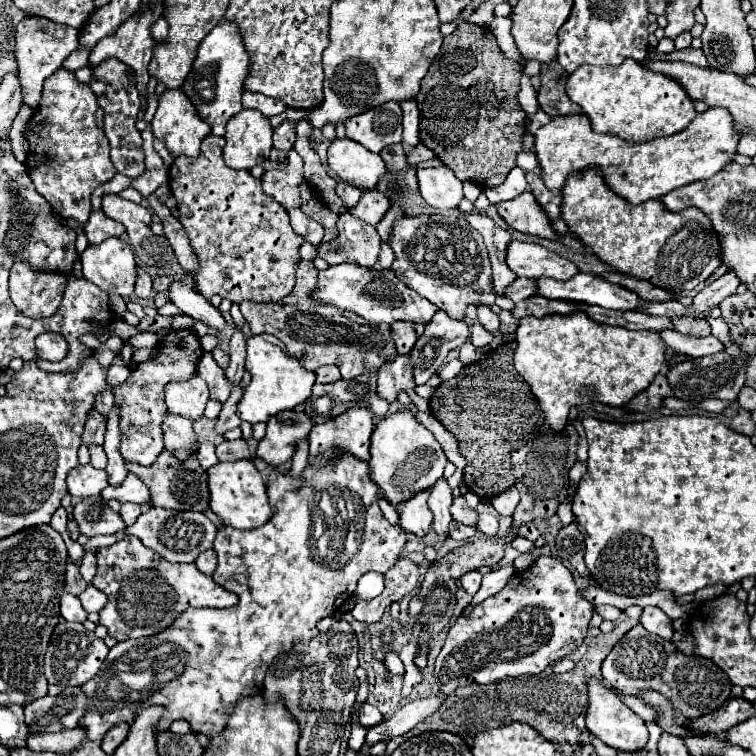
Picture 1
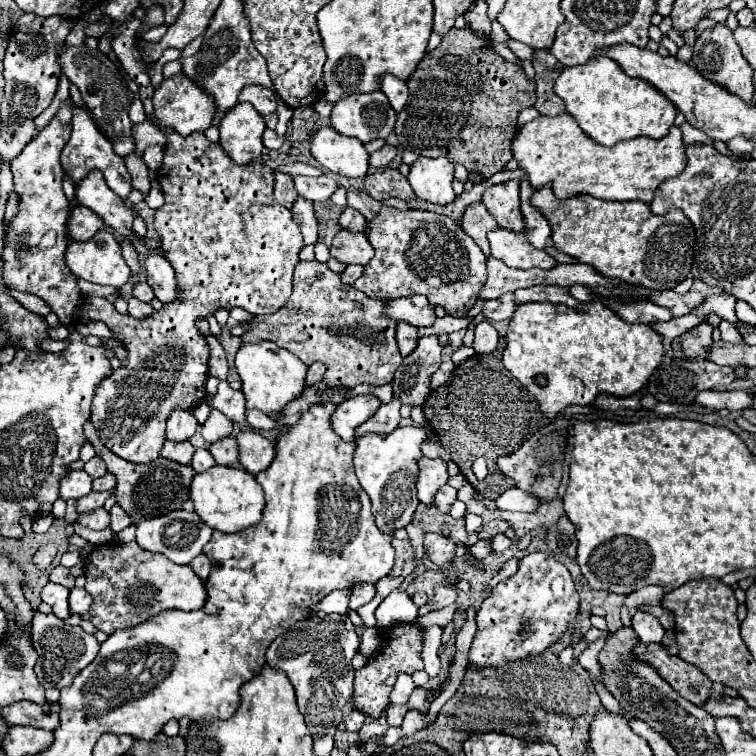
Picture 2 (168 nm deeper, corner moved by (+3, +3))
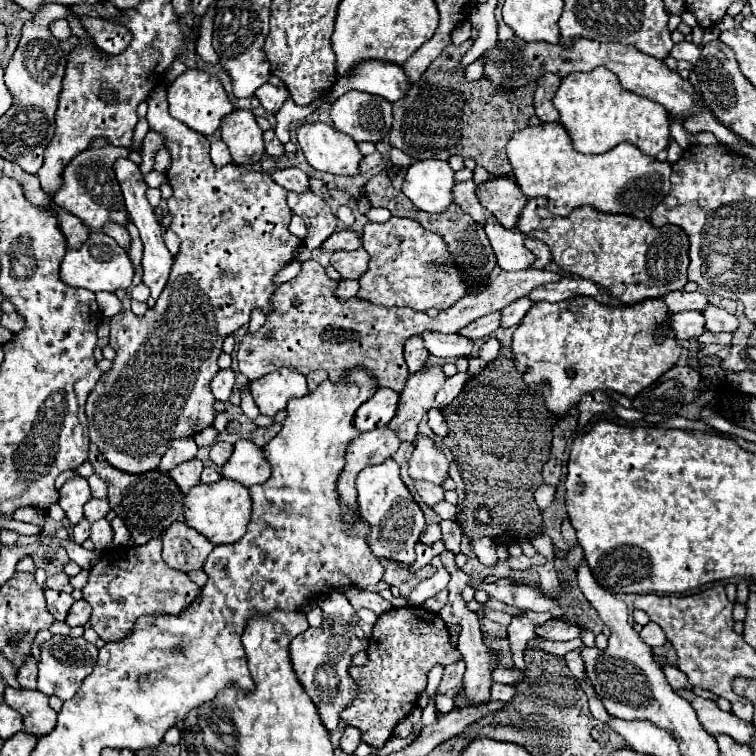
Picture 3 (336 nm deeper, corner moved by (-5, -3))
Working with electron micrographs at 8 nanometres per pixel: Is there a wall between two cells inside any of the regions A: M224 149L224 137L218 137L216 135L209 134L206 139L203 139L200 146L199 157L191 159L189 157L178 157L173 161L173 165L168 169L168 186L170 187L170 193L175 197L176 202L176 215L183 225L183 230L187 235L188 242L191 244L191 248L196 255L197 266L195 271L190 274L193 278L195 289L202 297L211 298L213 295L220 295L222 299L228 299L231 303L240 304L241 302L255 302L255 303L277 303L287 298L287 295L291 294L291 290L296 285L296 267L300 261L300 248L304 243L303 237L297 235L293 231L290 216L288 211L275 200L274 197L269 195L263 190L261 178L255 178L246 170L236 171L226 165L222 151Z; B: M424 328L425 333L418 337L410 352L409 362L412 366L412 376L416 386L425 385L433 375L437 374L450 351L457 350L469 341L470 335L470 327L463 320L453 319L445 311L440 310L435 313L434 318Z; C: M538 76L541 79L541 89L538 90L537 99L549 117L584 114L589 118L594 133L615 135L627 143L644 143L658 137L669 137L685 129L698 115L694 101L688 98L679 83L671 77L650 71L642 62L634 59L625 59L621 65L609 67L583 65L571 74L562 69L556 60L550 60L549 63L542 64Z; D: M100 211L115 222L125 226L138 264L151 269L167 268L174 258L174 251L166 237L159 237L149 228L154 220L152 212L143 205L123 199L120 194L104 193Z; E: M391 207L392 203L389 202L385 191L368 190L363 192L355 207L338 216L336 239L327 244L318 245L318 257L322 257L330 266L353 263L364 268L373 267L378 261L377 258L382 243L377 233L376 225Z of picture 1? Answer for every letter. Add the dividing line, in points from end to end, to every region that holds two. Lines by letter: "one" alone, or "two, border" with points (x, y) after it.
A: one
B: one
C: two, border (570, 74), (565, 82), (565, 91), (582, 113)
D: one
E: two, border (348, 212), (362, 220), (375, 227)

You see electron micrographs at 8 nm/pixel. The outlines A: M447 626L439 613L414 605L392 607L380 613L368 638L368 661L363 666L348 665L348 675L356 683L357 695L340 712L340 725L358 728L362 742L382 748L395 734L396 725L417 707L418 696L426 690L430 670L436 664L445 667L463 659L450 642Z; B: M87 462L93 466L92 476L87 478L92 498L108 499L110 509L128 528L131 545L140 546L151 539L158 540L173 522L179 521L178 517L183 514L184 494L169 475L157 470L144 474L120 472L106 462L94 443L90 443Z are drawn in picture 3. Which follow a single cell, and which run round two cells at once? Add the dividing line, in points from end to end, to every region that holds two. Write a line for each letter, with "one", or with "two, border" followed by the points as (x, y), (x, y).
A: one
B: two, border (93, 473), (99, 476), (105, 483), (107, 498)

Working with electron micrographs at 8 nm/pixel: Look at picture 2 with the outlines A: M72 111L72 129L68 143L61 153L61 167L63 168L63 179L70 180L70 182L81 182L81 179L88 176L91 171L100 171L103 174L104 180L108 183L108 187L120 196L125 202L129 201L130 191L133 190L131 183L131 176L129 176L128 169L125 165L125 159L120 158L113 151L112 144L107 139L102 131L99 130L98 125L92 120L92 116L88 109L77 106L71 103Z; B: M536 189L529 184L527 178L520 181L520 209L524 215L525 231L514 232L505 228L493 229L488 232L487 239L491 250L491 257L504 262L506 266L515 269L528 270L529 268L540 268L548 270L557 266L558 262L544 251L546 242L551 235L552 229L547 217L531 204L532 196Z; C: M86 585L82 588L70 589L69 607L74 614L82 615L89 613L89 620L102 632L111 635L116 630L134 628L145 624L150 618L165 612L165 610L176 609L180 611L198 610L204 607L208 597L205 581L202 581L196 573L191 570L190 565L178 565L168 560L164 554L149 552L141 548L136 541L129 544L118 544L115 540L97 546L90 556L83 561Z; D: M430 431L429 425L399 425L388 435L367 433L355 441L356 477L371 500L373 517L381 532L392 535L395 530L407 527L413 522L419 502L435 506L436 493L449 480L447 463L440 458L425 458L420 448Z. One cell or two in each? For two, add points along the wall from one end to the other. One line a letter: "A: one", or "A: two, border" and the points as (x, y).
A: one
B: two, border (523, 233), (524, 237), (534, 247), (543, 249)
C: two, border (83, 588), (91, 596), (92, 601), (88, 609), (89, 612)
D: two, border (423, 457), (419, 460), (419, 471), (416, 474), (415, 481), (415, 490), (419, 501)

